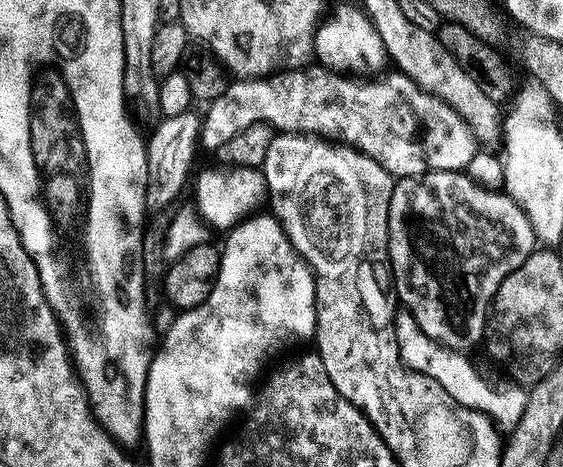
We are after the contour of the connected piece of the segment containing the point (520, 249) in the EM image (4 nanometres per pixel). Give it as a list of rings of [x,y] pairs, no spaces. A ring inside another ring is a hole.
[[[429,170],[419,173],[415,176],[405,176],[397,179],[392,186],[392,197],[388,203],[388,258],[387,263],[390,265],[390,276],[394,281],[396,279],[396,292],[400,295],[403,307],[412,315],[414,322],[418,322],[418,326],[426,333],[430,339],[436,341],[437,344],[449,350],[468,350],[471,344],[479,345],[484,338],[485,325],[483,323],[476,324],[476,316],[472,313],[472,303],[475,302],[476,296],[480,296],[480,300],[484,306],[491,305],[492,298],[495,296],[498,286],[506,279],[511,272],[518,270],[518,266],[522,266],[522,262],[526,262],[526,258],[531,256],[536,244],[533,236],[533,230],[530,226],[526,214],[516,204],[515,199],[510,195],[503,196],[500,190],[484,190],[476,184],[474,180],[463,171],[458,172],[437,172]],[[480,196],[480,221],[472,224],[472,216],[468,213],[468,208],[464,205],[464,200],[476,200]]]

